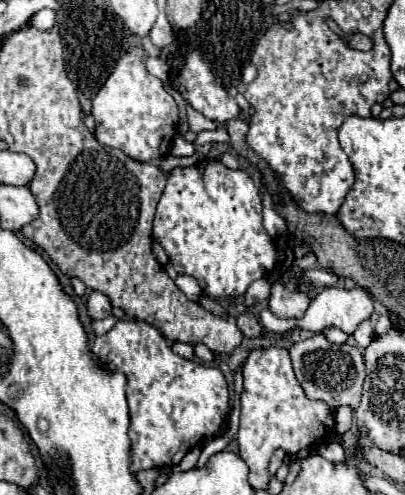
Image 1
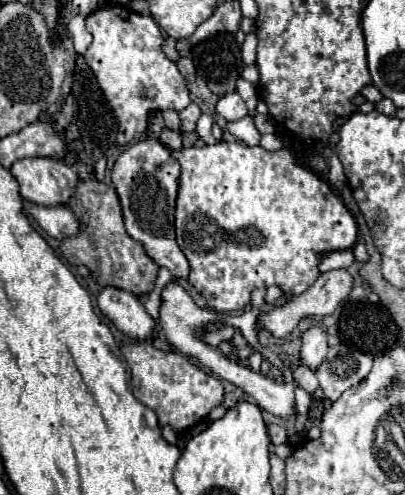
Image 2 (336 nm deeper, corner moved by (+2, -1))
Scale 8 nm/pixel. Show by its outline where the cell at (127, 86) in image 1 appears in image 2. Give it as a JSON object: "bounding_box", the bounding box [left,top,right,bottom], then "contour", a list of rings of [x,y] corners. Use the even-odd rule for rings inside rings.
{"bounding_box":[85,3,191,145],"contour":[[[111,3],[87,17],[87,29],[93,35],[93,43],[85,51],[85,61],[115,111],[119,123],[115,145],[129,145],[141,139],[147,133],[149,117],[155,111],[173,109],[179,113],[191,103],[183,75],[161,51],[163,37],[153,17]]]}

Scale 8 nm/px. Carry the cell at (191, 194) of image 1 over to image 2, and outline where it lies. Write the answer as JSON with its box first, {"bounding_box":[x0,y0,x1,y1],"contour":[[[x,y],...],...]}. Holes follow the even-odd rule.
{"bounding_box":[175,143,358,311],"contour":[[[215,143],[215,145],[203,145],[203,147],[189,147],[179,151],[177,161],[181,165],[181,175],[179,175],[179,191],[177,191],[177,201],[175,201],[175,233],[177,233],[177,245],[183,249],[185,257],[189,259],[191,265],[191,273],[189,273],[189,283],[203,295],[203,299],[207,301],[207,305],[215,311],[233,311],[233,309],[243,309],[249,301],[251,301],[251,291],[259,289],[259,287],[271,287],[271,285],[279,285],[287,295],[299,295],[303,293],[309,285],[313,285],[313,281],[319,277],[319,259],[323,253],[329,251],[339,251],[339,249],[351,249],[355,245],[358,238],[358,227],[353,215],[347,211],[347,207],[343,205],[343,201],[333,193],[333,189],[321,181],[317,175],[313,175],[311,171],[303,169],[295,155],[287,149],[279,149],[279,151],[265,151],[259,145],[257,147],[249,147],[243,143]]]}

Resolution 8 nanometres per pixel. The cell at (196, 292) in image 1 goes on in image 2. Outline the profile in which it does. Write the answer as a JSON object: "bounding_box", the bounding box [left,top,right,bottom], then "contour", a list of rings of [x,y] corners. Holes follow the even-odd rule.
{"bounding_box":[113,139,189,277],"contour":[[[145,139],[129,145],[123,155],[113,165],[113,185],[121,199],[125,228],[129,236],[145,245],[149,257],[153,257],[159,267],[167,267],[173,277],[187,277],[189,263],[179,245],[175,243],[173,213],[177,197],[177,159],[165,149],[157,139]],[[140,221],[143,223],[140,224]]]}

